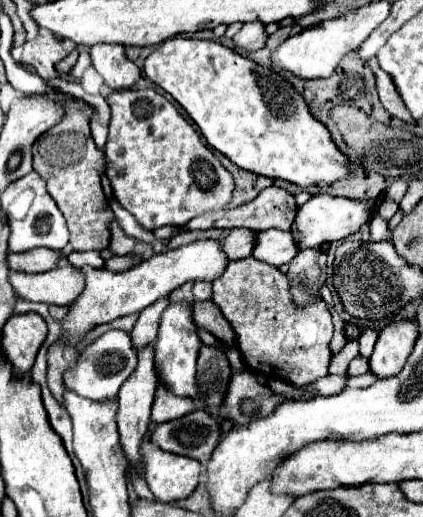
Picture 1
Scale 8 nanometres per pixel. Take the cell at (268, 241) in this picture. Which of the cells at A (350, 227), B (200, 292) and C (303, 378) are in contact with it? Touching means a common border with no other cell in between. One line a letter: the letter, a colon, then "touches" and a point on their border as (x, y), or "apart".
A: touches (294, 240)
B: apart
C: touches (265, 262)

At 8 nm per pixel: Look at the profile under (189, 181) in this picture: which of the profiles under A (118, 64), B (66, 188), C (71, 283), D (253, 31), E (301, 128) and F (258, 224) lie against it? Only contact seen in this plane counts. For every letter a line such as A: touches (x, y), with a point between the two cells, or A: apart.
A: touches (120, 89)
B: touches (104, 160)
C: apart
D: apart
E: touches (196, 128)
F: touches (202, 213)

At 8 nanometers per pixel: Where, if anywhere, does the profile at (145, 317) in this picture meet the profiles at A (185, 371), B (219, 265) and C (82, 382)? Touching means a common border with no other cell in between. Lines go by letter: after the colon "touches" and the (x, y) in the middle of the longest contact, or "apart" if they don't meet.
A: touches (159, 323)
B: touches (154, 302)
C: touches (131, 344)

